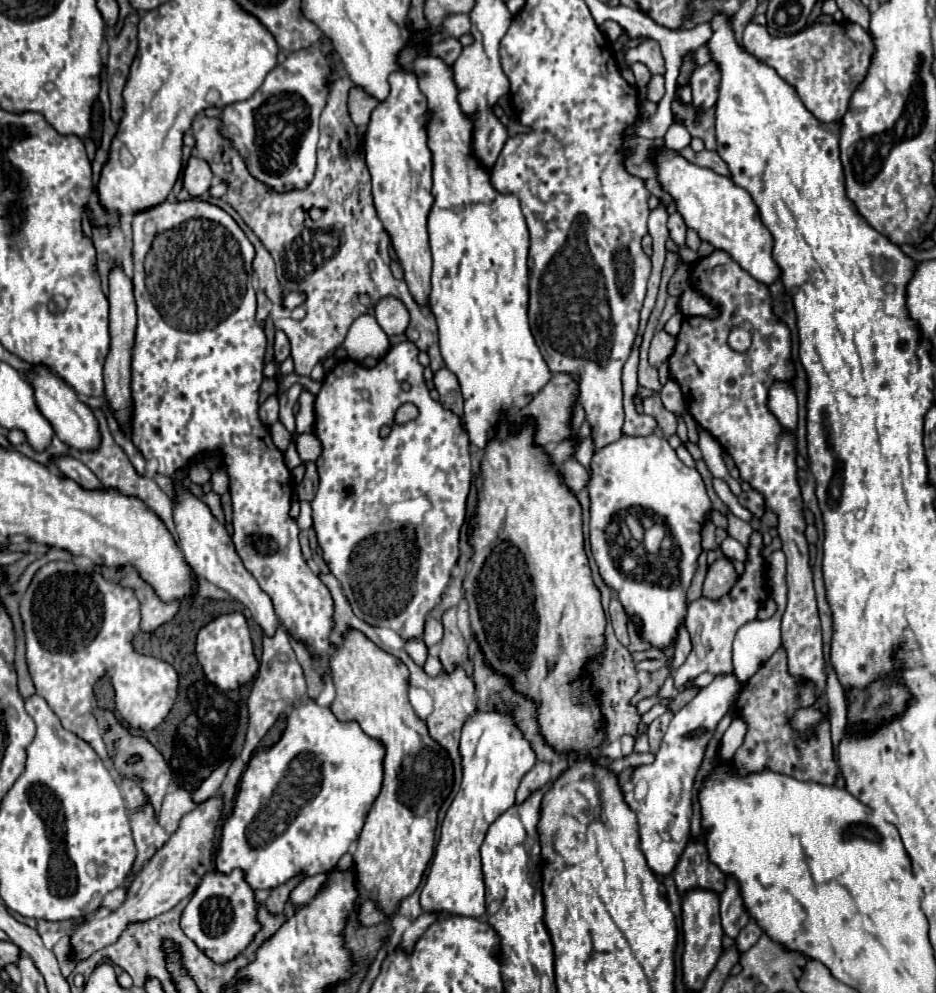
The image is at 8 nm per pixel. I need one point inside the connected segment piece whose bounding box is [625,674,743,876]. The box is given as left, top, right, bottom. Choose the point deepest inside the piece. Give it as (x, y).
(664, 814)

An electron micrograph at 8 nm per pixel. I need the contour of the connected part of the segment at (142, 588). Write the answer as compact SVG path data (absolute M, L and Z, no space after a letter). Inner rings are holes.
M133 568L125 570L125 580L121 582L121 586L133 590L133 594L139 600L141 630L143 632L155 632L159 626L173 620L173 616L179 610L179 602L169 602L169 604L161 602L157 598L157 594L153 592L153 588L149 584L145 584Z

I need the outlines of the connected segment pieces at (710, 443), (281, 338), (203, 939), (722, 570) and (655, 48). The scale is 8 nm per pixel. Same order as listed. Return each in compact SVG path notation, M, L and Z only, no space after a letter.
M705 430L699 434L699 448L701 448L701 452L703 452L703 460L705 460L705 464L707 464L707 468L711 470L711 474L715 476L715 478L725 478L725 482L729 484L729 488L731 488L731 492L735 494L735 496L739 496L741 494L741 484L739 484L739 480L735 480L735 478L731 478L731 474L729 474L729 470L727 470L727 466L723 464L723 458L721 458L721 446L717 444L717 440L715 438L711 438Z
M277 332L275 334L275 362L283 362L289 356L289 340L285 334Z
M237 868L231 874L217 870L205 874L183 910L181 928L215 964L225 964L239 956L261 930L261 924L257 922L255 890L247 884L245 872Z
M723 556L723 558L715 560L709 566L709 572L707 572L705 582L703 582L703 596L711 598L711 600L719 600L721 596L729 594L729 590L737 582L737 578L739 576L735 572L735 566L733 566L731 558Z
M645 38L637 48L631 48L625 56L625 62L643 62L651 70L651 74L665 74L665 60L661 48L651 38Z

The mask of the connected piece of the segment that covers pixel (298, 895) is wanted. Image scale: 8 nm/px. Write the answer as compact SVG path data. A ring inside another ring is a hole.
M329 872L315 874L315 876L307 876L307 878L305 878L305 880L291 892L289 902L307 904L309 900L313 900L313 898L323 890L323 886L327 884L327 880L329 880Z

